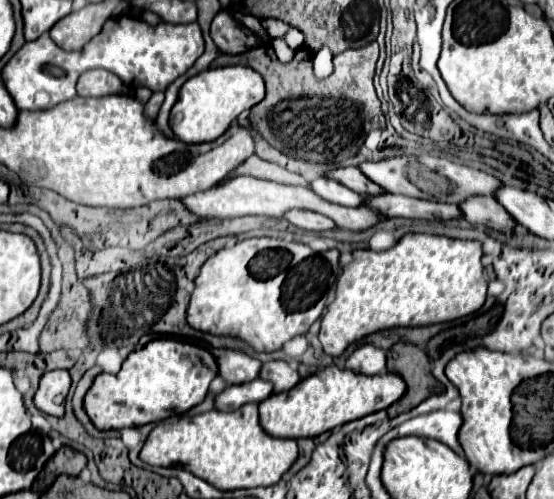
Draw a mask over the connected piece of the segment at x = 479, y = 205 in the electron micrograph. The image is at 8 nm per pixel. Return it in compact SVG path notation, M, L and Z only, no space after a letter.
M469 196L469 200L465 200L465 204L461 204L459 208L469 224L483 224L501 232L515 228L509 212L501 208L501 204L497 204L493 196Z

